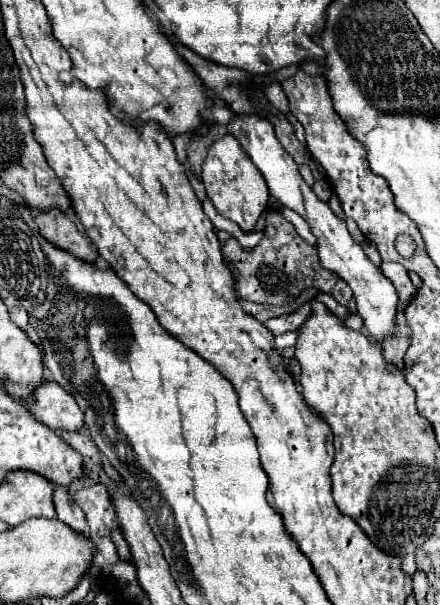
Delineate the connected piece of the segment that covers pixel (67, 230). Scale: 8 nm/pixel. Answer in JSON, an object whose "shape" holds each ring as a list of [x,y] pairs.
{"shape":[[[51,208],[47,212],[37,212],[35,222],[39,226],[39,232],[53,244],[69,250],[85,262],[95,262],[97,252],[71,214],[63,214],[63,210]]]}

